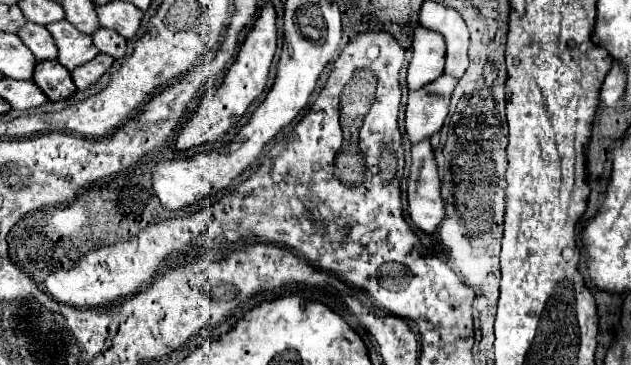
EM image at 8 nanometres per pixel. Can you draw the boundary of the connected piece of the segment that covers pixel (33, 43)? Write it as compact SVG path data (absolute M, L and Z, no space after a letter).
M27 21L19 33L21 41L33 51L35 59L37 61L43 61L43 59L57 59L57 47L55 47L55 41L51 39L51 33L43 27L43 25L37 25L37 23L31 23Z

